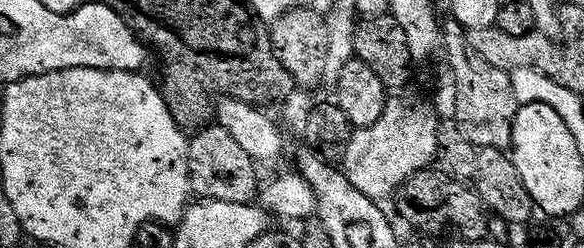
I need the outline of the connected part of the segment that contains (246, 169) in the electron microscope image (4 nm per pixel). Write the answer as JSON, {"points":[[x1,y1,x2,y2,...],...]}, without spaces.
{"points":[[208,125,203,129,195,132,191,136,188,144,188,182,190,191,193,196,199,197,201,200,213,199,214,201,230,201,231,203,252,203,258,195,258,182,256,183,256,167,257,160,250,157,250,153,246,153,246,149,242,149,242,145,238,145,238,141,234,141,234,137,230,137,230,133,226,133,226,129,219,125]]}

